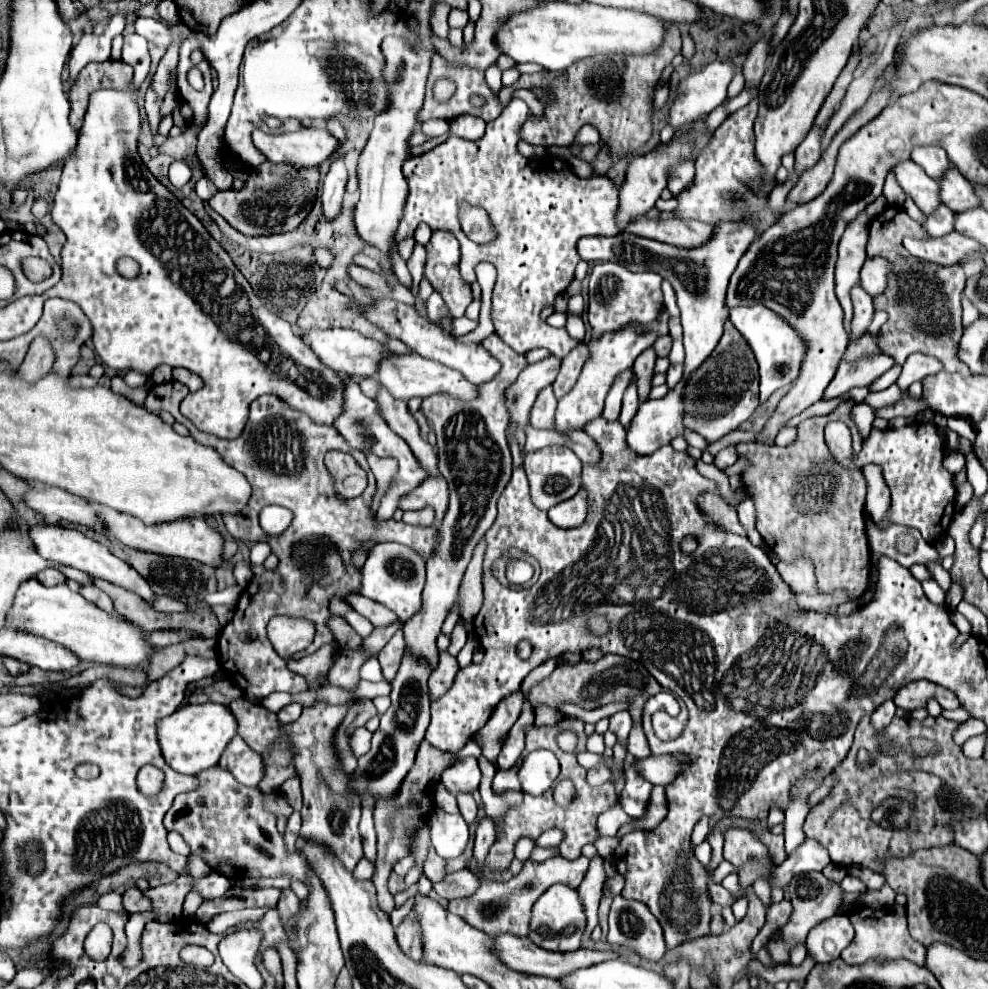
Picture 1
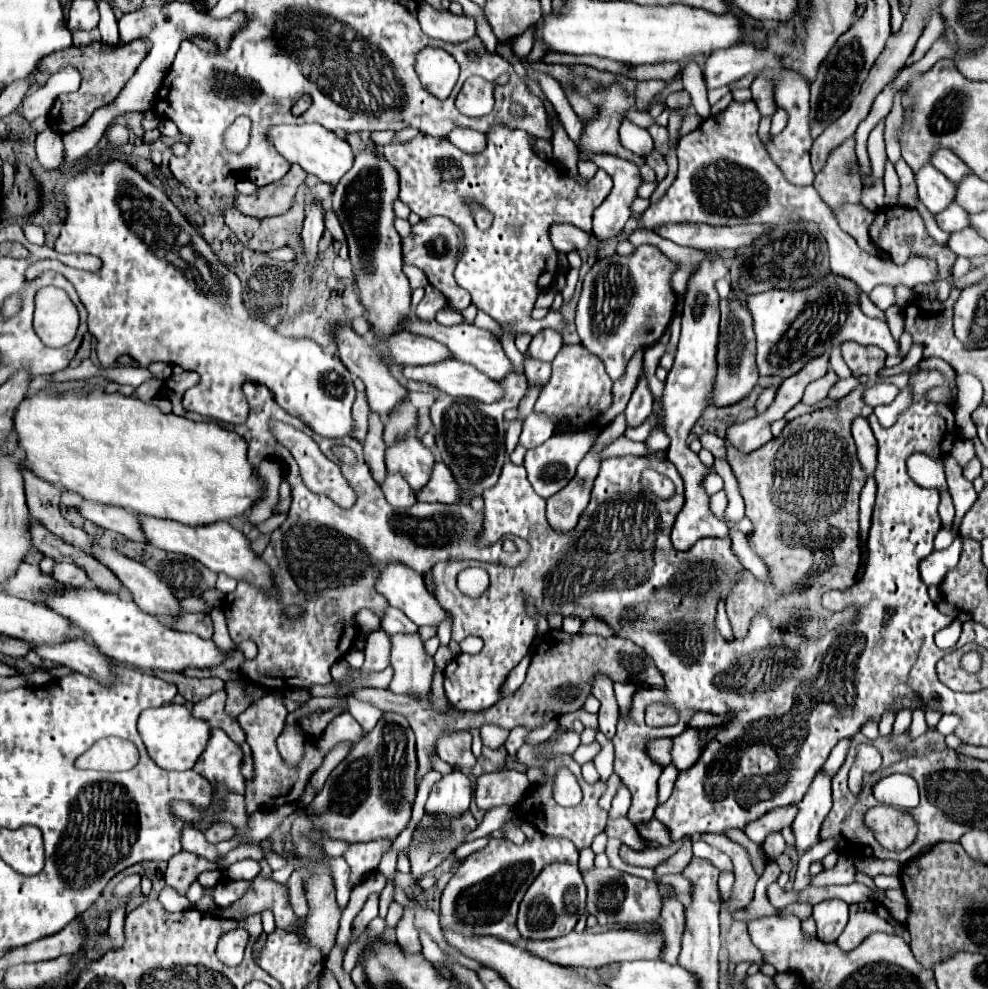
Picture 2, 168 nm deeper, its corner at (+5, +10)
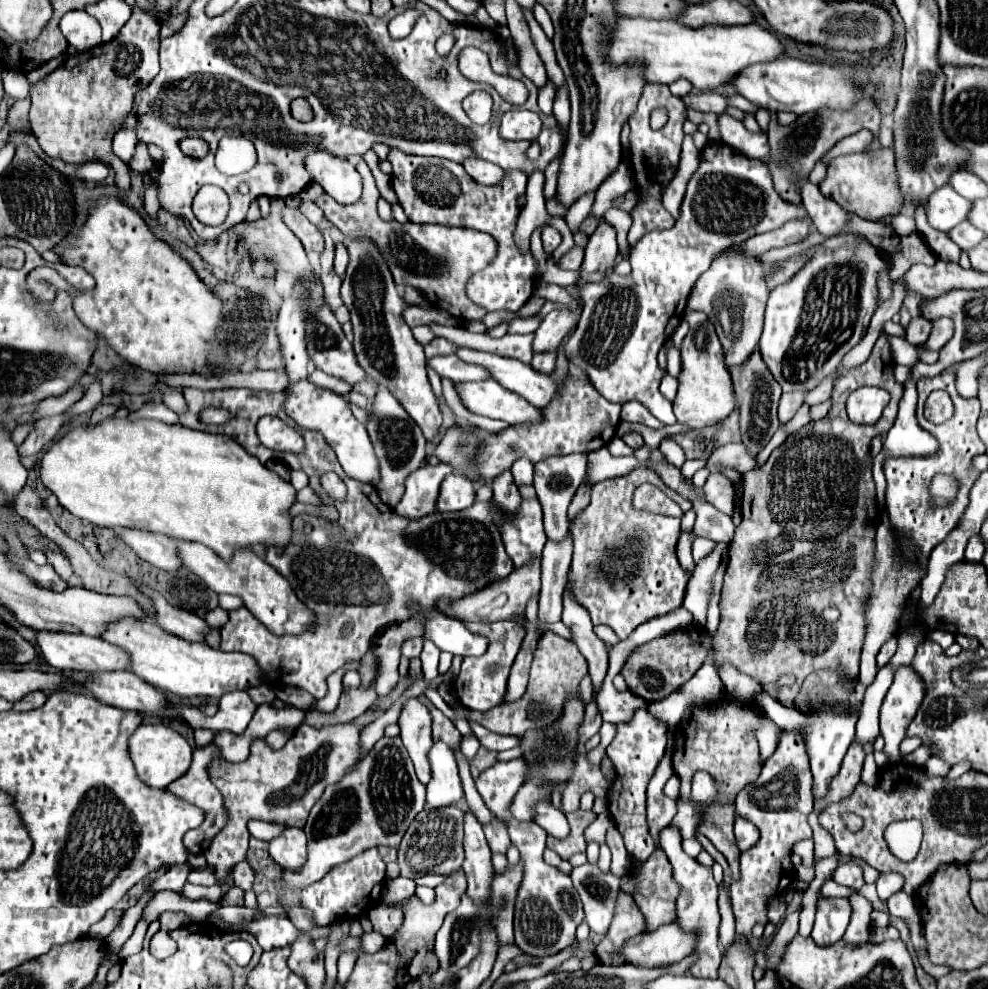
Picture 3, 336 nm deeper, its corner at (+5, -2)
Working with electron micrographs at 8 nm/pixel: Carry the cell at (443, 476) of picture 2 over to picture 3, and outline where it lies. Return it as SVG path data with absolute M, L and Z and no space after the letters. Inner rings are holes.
M448 474L440 486L436 512L454 512L464 510L474 504L474 488L470 480L464 480L460 474Z

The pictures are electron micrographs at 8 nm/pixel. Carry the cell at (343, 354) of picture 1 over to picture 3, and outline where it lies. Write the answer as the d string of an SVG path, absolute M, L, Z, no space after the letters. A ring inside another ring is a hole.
M456 354L448 356L434 356L426 360L426 366L438 372L440 378L456 380L456 382L468 382L468 380L484 380L490 378L484 368L476 368L474 364L464 364Z

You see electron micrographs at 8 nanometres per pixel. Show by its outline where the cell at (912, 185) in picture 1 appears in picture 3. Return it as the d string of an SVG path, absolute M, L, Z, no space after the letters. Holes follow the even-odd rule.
M946 184L928 196L926 202L928 224L940 232L950 232L956 224L966 220L970 208L972 202L960 198L960 194L956 194L952 186Z

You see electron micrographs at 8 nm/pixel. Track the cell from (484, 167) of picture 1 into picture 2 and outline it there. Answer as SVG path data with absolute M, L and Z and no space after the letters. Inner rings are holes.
M496 126L488 132L488 146L478 156L462 152L448 140L438 140L422 134L418 134L410 142L386 144L384 156L398 172L400 200L408 204L414 214L418 214L420 218L436 214L446 216L462 228L466 236L466 252L460 256L454 276L456 282L470 292L472 304L476 304L482 312L498 320L514 334L538 334L544 328L554 328L558 332L564 330L566 322L562 314L548 314L542 320L530 318L536 296L554 282L554 276L558 272L558 252L550 242L550 226L554 222L568 222L582 226L584 230L592 228L594 208L600 206L612 190L612 180L604 170L598 170L598 174L588 182L588 186L580 186L572 176L560 174L560 170L552 162L540 160L530 146L530 136L524 130L510 130L506 126ZM474 204L484 206L494 216L492 226L486 232L474 226L474 218L470 212L470 206Z

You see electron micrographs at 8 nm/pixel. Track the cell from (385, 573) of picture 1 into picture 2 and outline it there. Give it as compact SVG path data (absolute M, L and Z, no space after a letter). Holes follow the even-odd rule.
M392 562L384 568L376 590L416 626L438 628L442 622L450 620L450 614L438 604L436 596L428 592L424 578L400 562Z

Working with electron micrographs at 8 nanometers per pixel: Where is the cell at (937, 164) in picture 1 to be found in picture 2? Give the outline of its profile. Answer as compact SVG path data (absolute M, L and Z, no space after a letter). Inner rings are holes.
M946 148L938 150L938 152L932 156L930 164L936 166L948 180L952 180L952 182L956 182L956 184L962 180L962 176L970 174L970 168L968 168L956 154L952 154L952 152L946 150Z

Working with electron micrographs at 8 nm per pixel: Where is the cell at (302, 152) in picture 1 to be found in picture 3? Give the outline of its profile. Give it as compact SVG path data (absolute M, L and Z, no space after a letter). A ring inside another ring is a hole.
M314 148L306 154L304 168L312 182L320 184L340 204L354 204L362 194L362 178L346 158Z

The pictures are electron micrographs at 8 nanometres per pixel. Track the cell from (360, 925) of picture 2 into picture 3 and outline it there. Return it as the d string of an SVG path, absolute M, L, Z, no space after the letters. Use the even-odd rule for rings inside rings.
M398 876L387 884L386 891L381 898L381 903L397 904L415 894L416 884L412 879Z

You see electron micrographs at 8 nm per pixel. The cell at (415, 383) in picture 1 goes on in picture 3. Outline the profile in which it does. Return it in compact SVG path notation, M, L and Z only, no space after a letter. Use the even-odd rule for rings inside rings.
M496 380L462 382L456 386L458 398L466 410L508 424L524 424L540 420L540 408L528 404L514 392L502 388Z

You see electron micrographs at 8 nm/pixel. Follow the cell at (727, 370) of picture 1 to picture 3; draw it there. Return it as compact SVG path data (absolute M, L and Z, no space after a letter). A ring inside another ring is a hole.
M720 254L716 256L716 260L712 260L708 272L704 272L696 282L696 288L688 298L688 308L702 310L712 320L720 344L724 348L728 370L748 362L754 350L758 348L766 300L768 288L764 284L764 266L752 256Z

